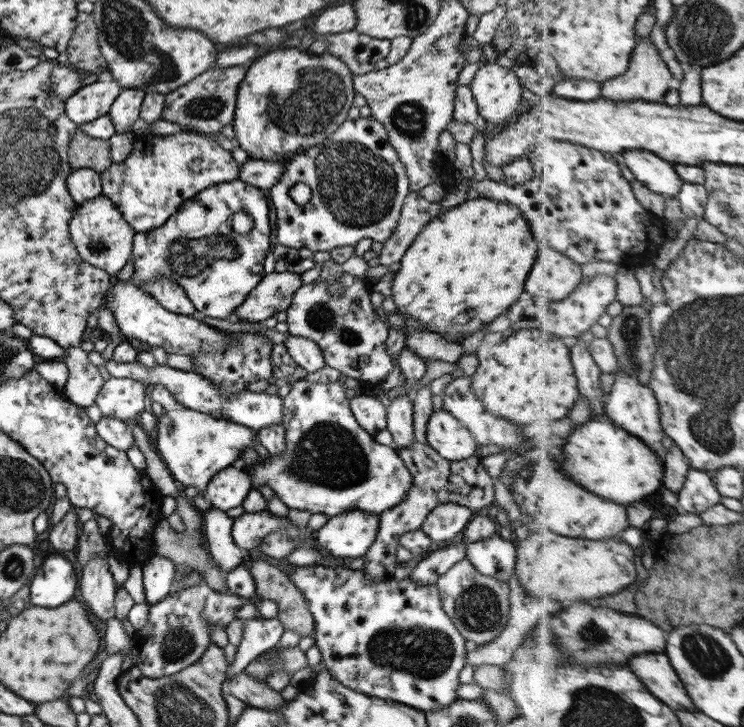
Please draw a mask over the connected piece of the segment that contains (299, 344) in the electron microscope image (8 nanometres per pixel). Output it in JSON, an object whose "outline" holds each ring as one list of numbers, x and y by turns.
{"outline":[[288,333,283,343,294,362,308,373,316,372,327,365,322,349,313,340]]}

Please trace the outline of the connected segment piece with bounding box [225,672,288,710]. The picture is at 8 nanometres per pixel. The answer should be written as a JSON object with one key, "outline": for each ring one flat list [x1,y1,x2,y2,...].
{"outline":[[245,672,225,681,228,682,229,693,245,702,248,707,264,710,279,709,288,702,282,698,280,692,271,689,268,683,259,681]]}

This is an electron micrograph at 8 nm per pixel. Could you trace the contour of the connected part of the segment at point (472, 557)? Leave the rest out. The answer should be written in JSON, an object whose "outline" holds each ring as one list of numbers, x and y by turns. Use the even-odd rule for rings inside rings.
{"outline":[[497,533,490,538,468,542,466,547,466,559,475,566,479,573,506,582,515,572,516,553,516,542,502,539]]}

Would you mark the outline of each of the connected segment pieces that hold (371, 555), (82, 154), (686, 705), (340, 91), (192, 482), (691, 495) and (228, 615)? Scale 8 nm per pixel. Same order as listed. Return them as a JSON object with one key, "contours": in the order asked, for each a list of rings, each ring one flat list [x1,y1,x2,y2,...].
{"contours":[[[414,441,405,447,392,443,391,447,398,453,411,476,414,476,414,482,402,502,379,514,379,533,363,557,366,564,362,569,375,581,393,578,394,570,400,564,396,556,399,538,406,532,420,529,431,512,442,510,446,503,456,503,481,513,485,512,488,506,495,504,496,479,488,475,480,457,472,455,464,460,449,461,442,458,427,442]],[[82,130,72,136,67,154,73,170,88,168,102,174,113,164,109,140,92,138]],[[644,652,630,659,628,665,660,700,668,703,673,709,702,711,691,697,686,683,667,653]],[[298,47,264,52,253,60,240,83,235,105,235,118,231,123,235,139,250,159,286,163,289,158,302,154,312,146,322,145,346,121,353,106,352,71,345,62,328,52,314,54]],[[162,385,150,387,148,397,166,409,166,413,157,422,157,447,171,476,185,486,197,488,199,496,205,496,206,487,216,473,238,465,243,456,253,456,257,431,228,418,216,419,208,413,190,410,180,404]],[[692,466,686,486,679,493,680,506,690,513,701,514,723,502,713,474]],[[192,582,188,588,174,591,174,594,168,594,161,602,149,606,146,626,134,633,134,637,131,638,130,655,134,667,139,668,144,676,153,679,172,676,184,671,200,660,211,647,213,640,210,637,210,631,208,631,210,626,225,628,237,618,236,613,239,608,246,604,256,605,258,601,260,601,258,597,254,602,250,602,250,600,246,600,240,595,234,595,230,591,226,593,214,592,206,582]]]}

